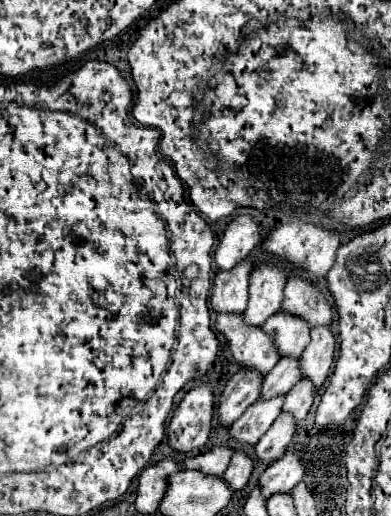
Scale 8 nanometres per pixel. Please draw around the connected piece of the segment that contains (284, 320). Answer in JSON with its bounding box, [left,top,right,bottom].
[262,310,310,356]

